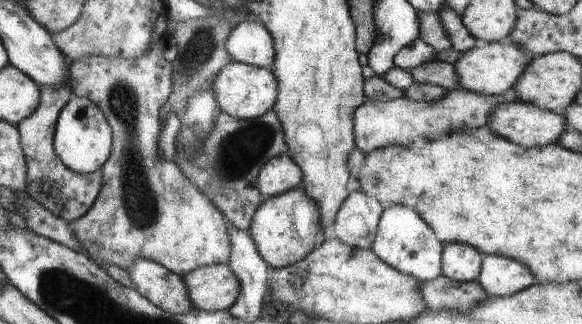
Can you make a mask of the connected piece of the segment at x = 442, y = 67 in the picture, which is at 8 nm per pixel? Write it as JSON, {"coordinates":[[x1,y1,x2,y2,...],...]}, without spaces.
{"coordinates":[[435,59,432,62,426,62,426,64,418,66,418,68,406,70,406,72,418,84,431,84,432,86,439,86,449,91,459,88,460,80,458,80,456,68,454,68,453,64,443,60]]}

